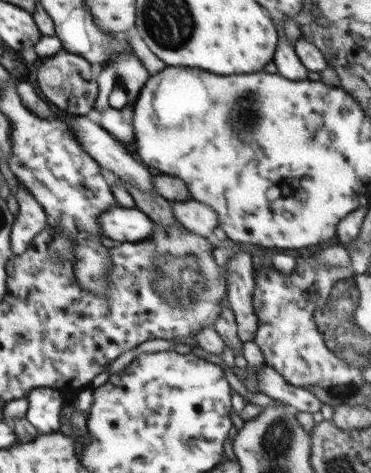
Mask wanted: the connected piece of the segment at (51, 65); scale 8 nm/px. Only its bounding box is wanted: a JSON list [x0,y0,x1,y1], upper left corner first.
[32,51,98,116]

